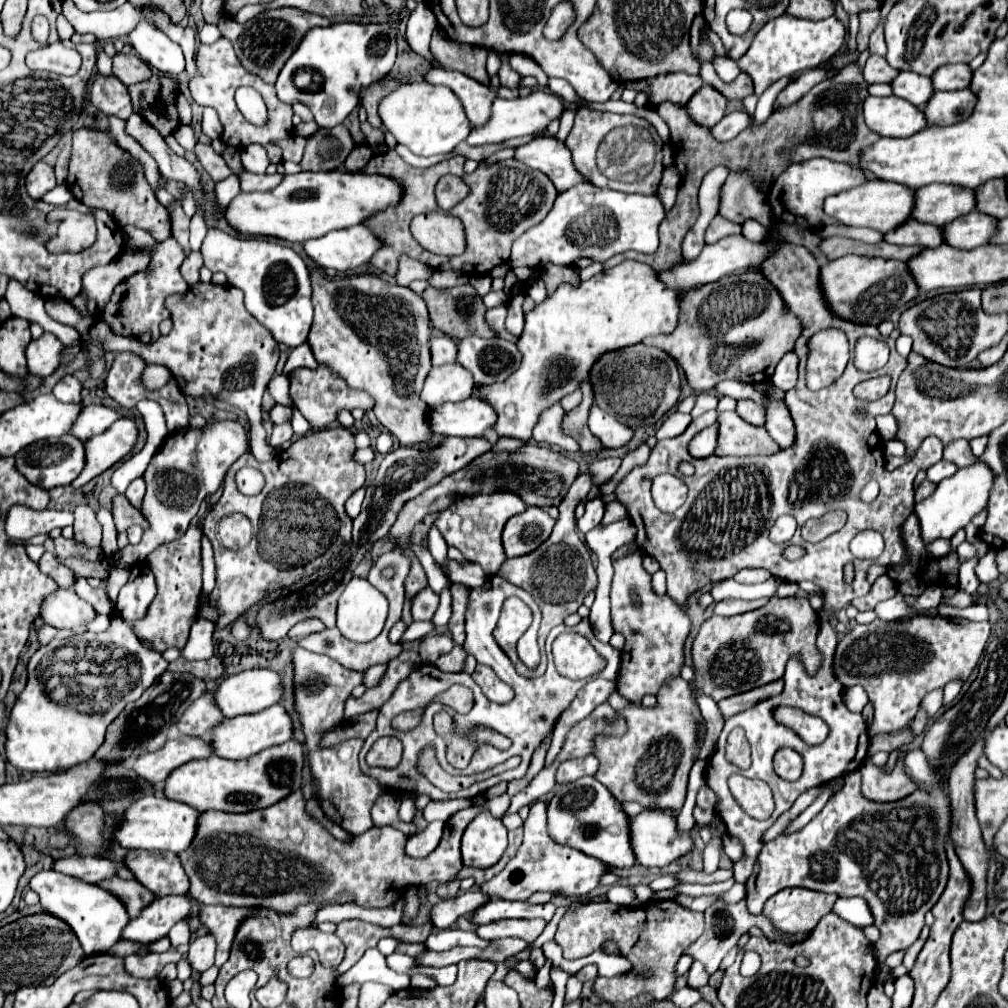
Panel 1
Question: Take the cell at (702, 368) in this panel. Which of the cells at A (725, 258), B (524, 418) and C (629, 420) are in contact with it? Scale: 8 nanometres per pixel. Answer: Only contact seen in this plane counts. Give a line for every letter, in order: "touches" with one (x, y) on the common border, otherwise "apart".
A: touches (719, 279)
B: touches (675, 325)
C: touches (662, 350)

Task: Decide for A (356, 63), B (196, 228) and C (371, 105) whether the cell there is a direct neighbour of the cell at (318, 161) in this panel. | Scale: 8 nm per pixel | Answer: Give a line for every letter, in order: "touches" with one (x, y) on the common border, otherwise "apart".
A: touches (332, 128)
B: apart
C: apart

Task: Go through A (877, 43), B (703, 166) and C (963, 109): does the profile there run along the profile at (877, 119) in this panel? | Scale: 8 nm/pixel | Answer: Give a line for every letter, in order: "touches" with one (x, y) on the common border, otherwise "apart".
A: apart
B: touches (865, 121)
C: touches (924, 117)

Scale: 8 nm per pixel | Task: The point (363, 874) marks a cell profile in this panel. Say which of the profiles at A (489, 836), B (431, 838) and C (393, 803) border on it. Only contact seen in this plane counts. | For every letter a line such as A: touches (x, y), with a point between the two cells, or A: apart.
A: touches (462, 836)
B: touches (426, 856)
C: touches (392, 827)

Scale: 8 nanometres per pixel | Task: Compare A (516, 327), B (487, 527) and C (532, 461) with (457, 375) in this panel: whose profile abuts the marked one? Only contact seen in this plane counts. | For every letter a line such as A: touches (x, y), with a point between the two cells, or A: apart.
A: apart
B: apart
C: apart

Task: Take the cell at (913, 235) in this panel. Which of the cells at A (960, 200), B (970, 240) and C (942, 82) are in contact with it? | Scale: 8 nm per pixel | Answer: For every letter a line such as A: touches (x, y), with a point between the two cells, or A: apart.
A: touches (925, 222)
B: touches (943, 233)
C: apart

